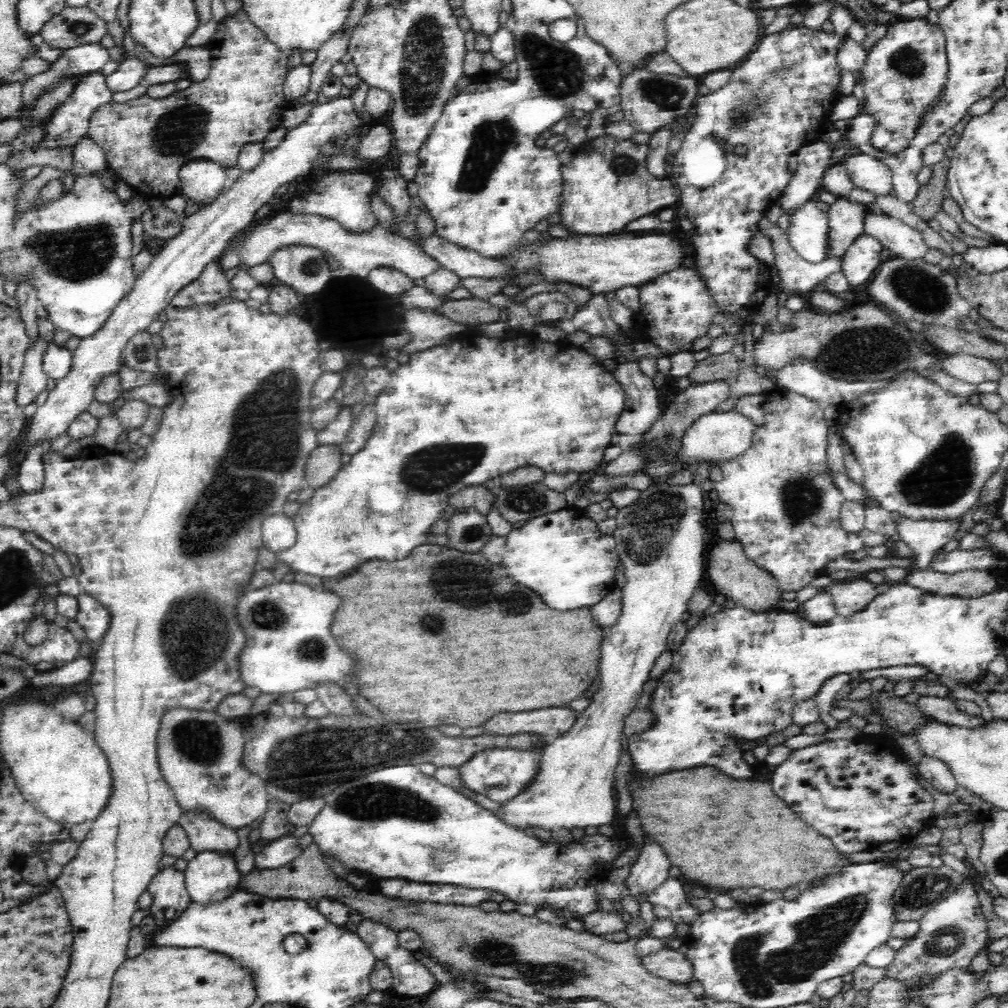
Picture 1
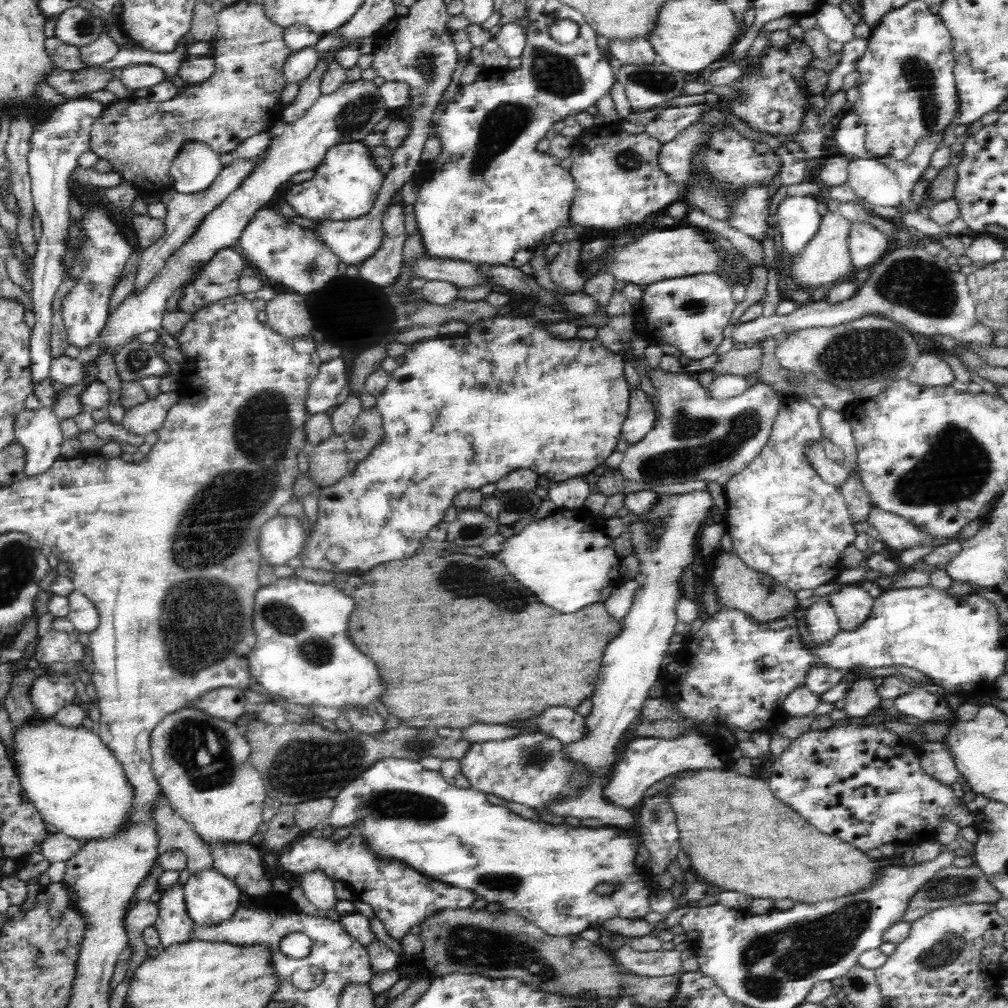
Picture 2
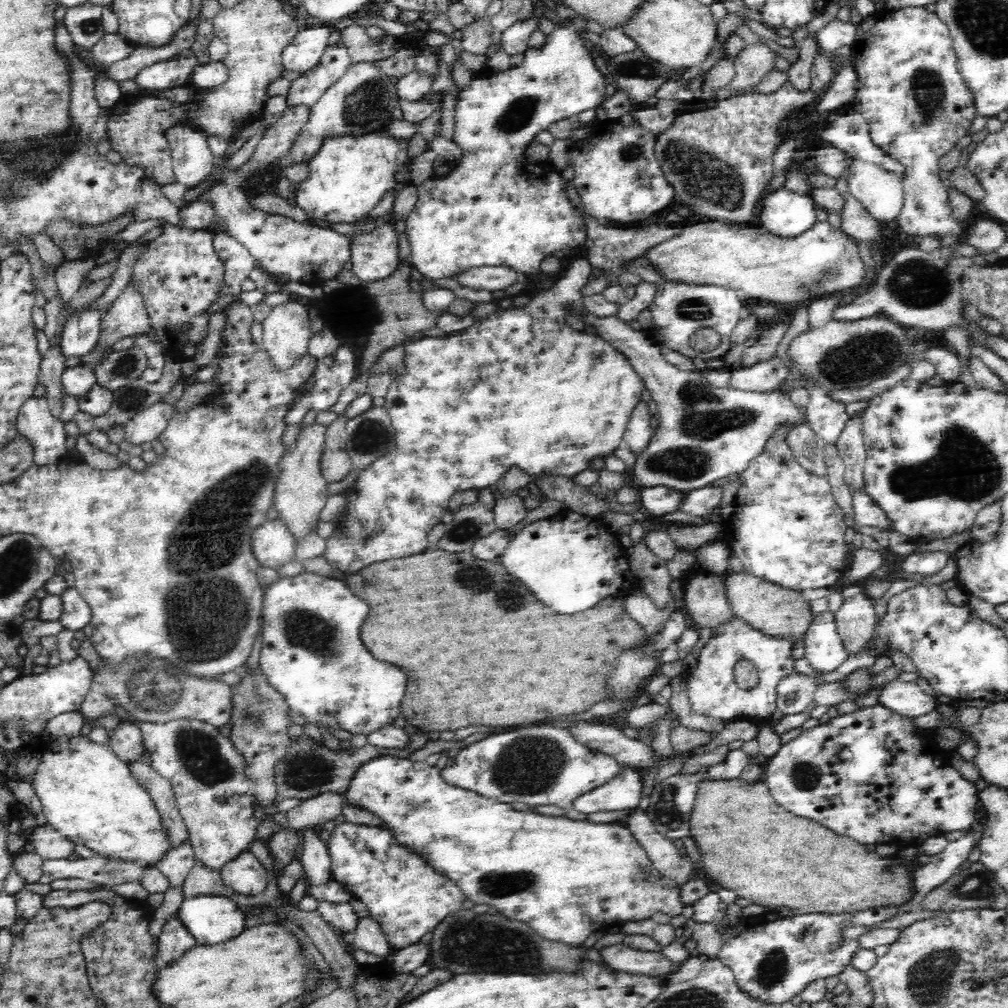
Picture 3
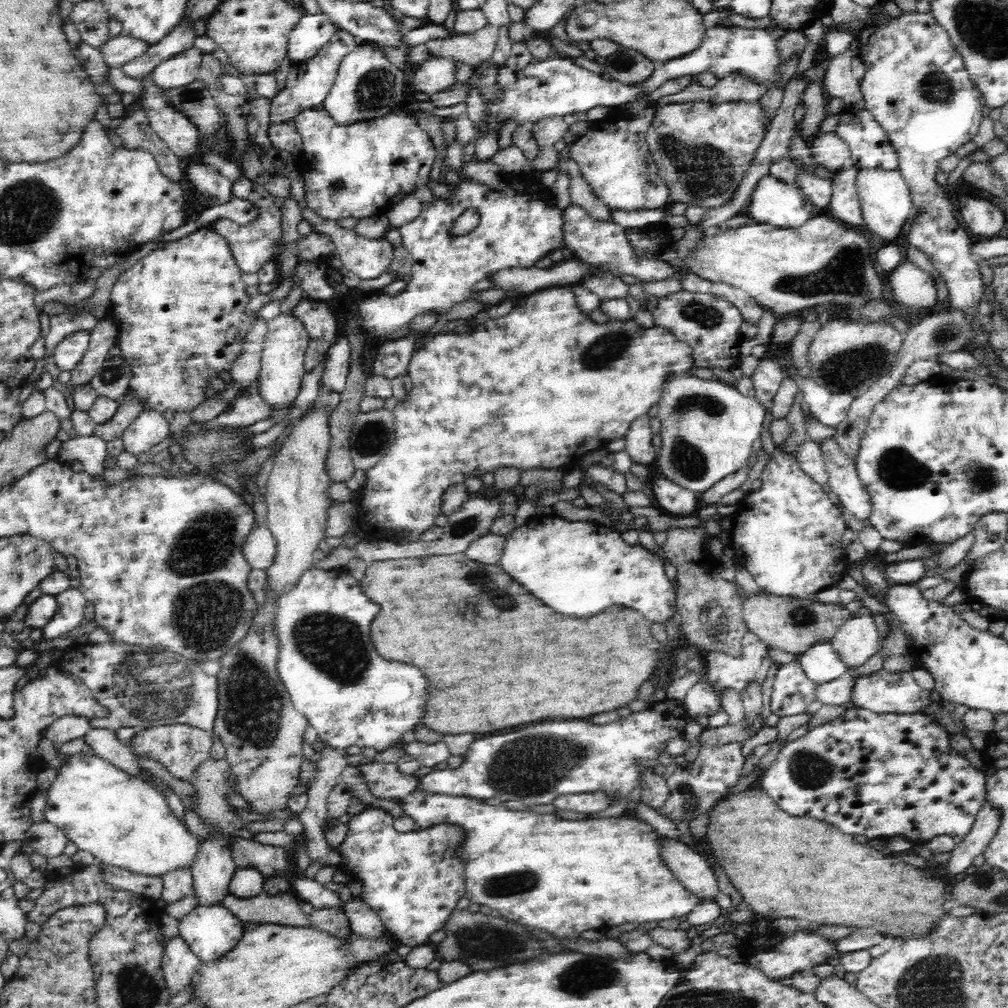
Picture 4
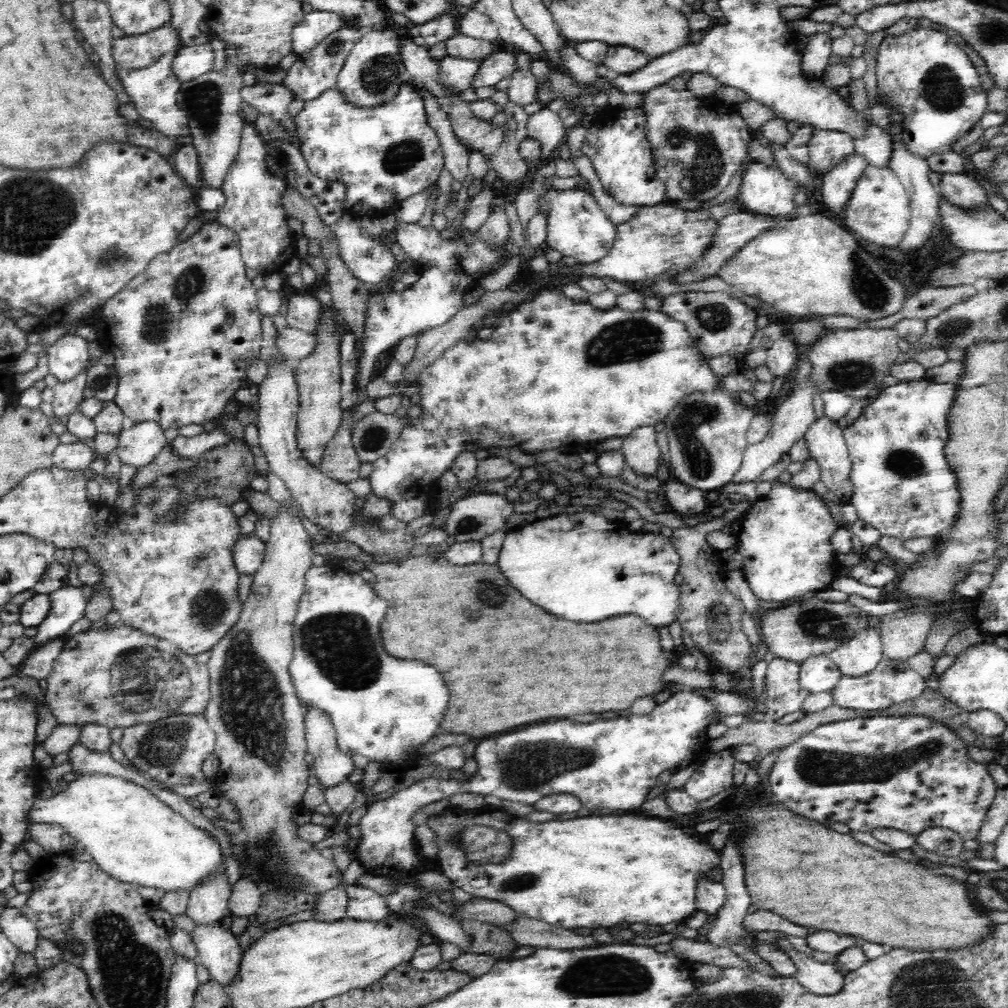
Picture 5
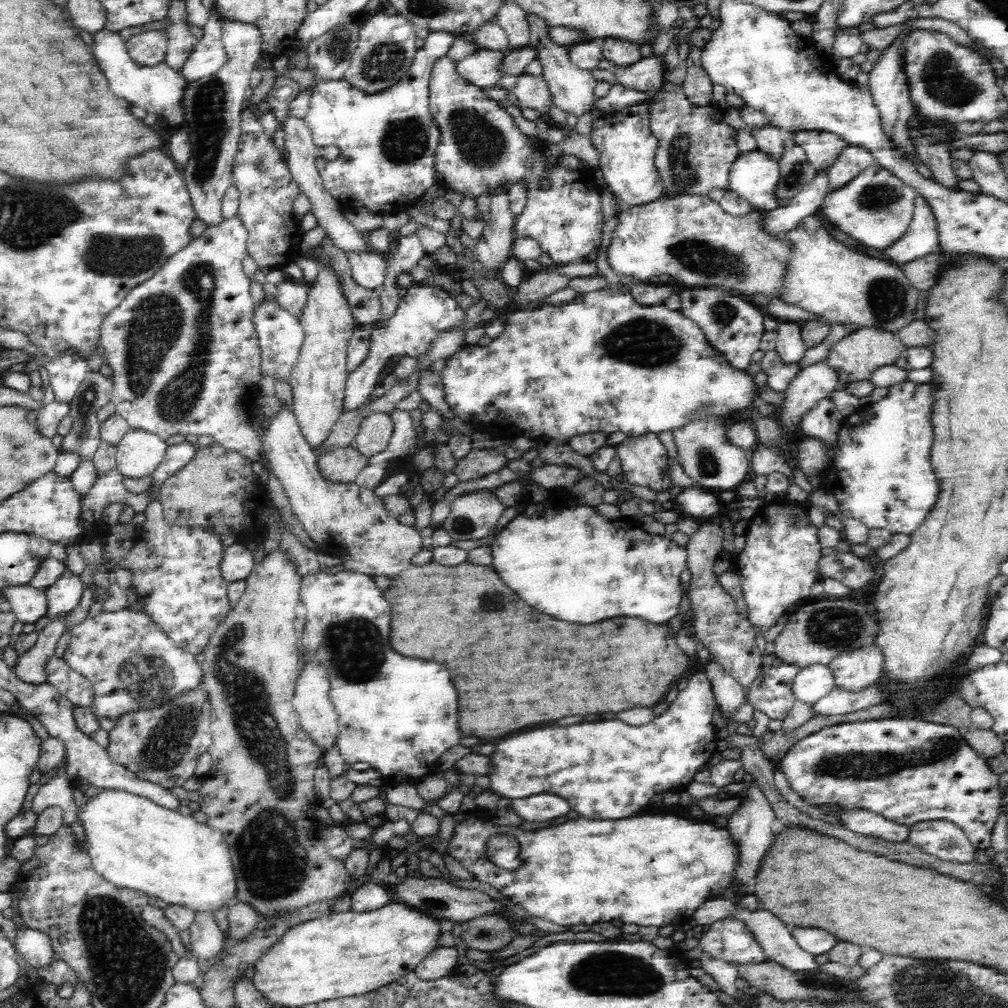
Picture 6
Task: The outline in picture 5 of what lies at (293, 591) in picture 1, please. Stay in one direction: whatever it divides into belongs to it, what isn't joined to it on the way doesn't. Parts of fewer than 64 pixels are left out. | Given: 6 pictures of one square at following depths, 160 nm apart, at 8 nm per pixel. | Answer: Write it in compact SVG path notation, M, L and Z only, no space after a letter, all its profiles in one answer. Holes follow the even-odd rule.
M324 564L322 566L312 565L305 577L305 590L300 598L297 616L293 622L293 638L296 650L293 650L294 656L289 665L289 675L292 674L300 702L305 708L316 707L316 710L324 711L324 715L328 715L328 719L331 720L337 733L338 748L344 754L352 757L356 755L365 756L368 760L379 762L388 769L409 767L414 760L419 761L420 759L417 753L418 748L441 733L440 720L444 718L444 708L448 708L448 688L444 684L444 678L440 676L440 672L436 672L436 668L432 668L432 666L428 666L420 660L396 660L396 658L388 656L388 652L384 650L384 644L380 640L380 624L386 616L388 604L384 604L384 600L378 598L372 584L364 580L360 573L344 571L343 568L335 564Z

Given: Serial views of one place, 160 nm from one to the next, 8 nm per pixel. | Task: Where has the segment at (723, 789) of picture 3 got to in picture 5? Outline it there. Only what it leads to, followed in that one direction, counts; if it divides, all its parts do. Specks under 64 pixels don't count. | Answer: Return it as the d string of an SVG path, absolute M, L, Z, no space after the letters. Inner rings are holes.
M782 803L780 806L748 810L734 822L734 826L746 824L752 824L752 832L742 834L746 886L752 904L760 910L776 912L810 930L829 930L856 936L863 942L888 944L892 948L924 948L928 952L936 948L964 948L964 944L973 944L984 937L993 926L982 908L972 904L966 882L900 859L892 853L876 850L856 841L851 835L838 833L816 820L794 814Z

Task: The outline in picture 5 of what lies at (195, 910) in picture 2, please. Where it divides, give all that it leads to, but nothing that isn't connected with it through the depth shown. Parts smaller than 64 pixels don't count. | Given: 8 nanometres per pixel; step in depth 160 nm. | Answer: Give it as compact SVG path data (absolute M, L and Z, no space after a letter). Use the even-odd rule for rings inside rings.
M221 922L210 926L196 926L189 933L193 946L198 949L196 962L203 964L211 978L224 987L240 966L242 950L238 936L222 926Z

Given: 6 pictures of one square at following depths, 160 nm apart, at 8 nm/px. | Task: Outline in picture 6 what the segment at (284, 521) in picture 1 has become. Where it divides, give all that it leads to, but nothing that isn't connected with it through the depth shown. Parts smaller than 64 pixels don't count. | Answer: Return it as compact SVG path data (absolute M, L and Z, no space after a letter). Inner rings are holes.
M235 541L226 548L219 562L223 579L228 582L244 580L255 567L252 553L244 541Z

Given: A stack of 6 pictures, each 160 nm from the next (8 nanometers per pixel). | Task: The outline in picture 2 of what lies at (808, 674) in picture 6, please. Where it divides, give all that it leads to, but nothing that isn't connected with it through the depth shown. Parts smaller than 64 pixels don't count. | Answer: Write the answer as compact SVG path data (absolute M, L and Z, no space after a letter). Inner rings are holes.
M820 601L812 604L805 617L806 628L816 644L824 644L826 640L832 640L841 630L838 616L830 602Z

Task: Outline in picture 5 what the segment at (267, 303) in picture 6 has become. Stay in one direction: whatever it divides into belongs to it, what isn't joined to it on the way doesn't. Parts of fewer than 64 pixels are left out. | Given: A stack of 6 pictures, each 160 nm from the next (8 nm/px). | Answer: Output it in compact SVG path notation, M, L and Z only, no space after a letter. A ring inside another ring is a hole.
M288 327L283 335L277 335L275 340L278 350L287 356L287 360L293 362L299 362L311 355L311 352L315 350L316 343L314 334L292 327Z

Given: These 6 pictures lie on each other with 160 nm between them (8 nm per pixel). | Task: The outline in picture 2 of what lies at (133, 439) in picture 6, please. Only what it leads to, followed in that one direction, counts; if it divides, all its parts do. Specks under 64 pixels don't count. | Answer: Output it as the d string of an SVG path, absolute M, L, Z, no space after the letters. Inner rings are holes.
M176 391L160 392L156 398L129 407L124 414L123 427L128 432L143 437L154 432L154 430L158 430L164 424L168 409L176 404L178 398L180 396Z

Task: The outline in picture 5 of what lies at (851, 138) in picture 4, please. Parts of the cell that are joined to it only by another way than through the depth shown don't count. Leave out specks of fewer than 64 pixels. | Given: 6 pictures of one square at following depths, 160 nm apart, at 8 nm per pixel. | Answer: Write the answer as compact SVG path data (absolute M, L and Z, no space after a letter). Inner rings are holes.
M869 118L868 131L854 140L855 153L862 156L868 164L878 168L888 166L892 158L894 140L888 132L882 131L878 125L872 123L872 119Z

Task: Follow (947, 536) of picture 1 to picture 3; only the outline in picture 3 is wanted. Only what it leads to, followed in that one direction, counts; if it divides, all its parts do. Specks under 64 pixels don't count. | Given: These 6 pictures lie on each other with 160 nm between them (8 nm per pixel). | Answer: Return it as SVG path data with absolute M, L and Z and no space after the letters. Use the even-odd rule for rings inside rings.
M846 486L852 495L853 518L857 526L875 526L879 529L894 530L887 514L870 498L864 489L852 489Z

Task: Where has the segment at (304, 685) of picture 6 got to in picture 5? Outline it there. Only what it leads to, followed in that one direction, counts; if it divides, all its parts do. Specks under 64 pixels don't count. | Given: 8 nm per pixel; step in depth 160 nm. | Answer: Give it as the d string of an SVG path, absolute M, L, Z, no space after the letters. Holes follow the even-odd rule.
M316 707L304 709L307 749L314 757L315 775L320 786L328 790L348 779L355 769L353 757L338 748L337 733L324 711L318 711Z

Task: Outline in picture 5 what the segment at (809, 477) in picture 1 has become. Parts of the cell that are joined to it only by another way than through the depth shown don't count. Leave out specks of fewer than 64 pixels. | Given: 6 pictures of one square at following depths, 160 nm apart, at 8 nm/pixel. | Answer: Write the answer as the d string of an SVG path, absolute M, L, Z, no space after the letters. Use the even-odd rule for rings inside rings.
M786 476L772 480L772 487L764 498L760 498L743 514L742 532L736 547L742 554L742 566L746 582L756 599L764 602L784 602L791 598L802 598L831 587L838 578L842 565L836 560L831 536L840 527L834 522L824 501L812 488L796 488L789 484Z

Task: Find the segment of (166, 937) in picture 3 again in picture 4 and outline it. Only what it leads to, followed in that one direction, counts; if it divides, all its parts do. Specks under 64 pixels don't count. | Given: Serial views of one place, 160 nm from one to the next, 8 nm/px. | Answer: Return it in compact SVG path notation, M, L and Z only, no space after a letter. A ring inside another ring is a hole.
M179 934L166 942L161 967L171 995L186 990L192 974L200 968L200 964L202 961Z

